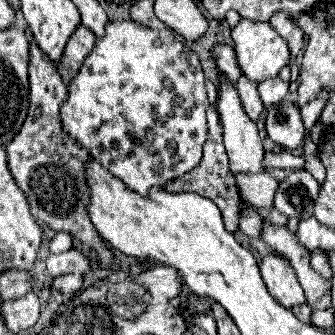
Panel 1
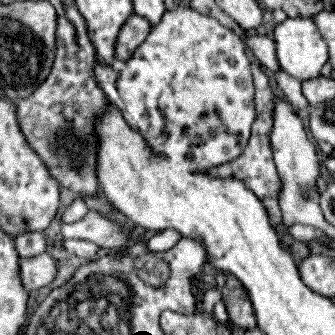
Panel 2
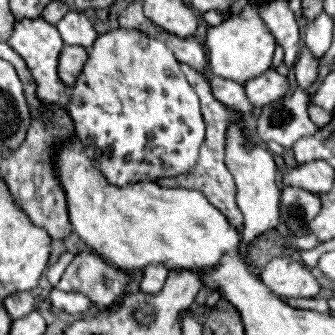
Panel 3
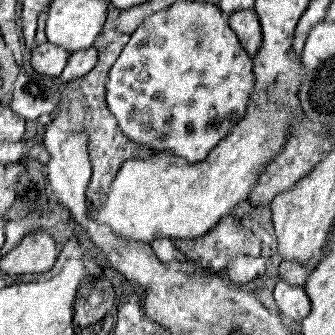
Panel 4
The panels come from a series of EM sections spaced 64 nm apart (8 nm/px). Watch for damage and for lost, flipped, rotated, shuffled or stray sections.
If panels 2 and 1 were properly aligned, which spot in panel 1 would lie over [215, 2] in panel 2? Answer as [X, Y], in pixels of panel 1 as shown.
[157, 13]

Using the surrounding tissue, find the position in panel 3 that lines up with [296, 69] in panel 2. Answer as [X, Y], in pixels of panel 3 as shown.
[240, 73]

